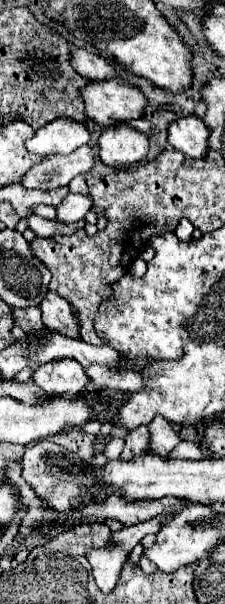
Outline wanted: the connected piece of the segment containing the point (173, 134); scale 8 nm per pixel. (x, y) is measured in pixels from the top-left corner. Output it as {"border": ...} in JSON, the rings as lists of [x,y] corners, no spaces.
{"border":[[[187,116],[169,122],[167,128],[167,138],[169,144],[187,156],[205,156],[207,150],[207,138],[209,138],[209,128],[205,128],[203,120],[197,116]]]}

